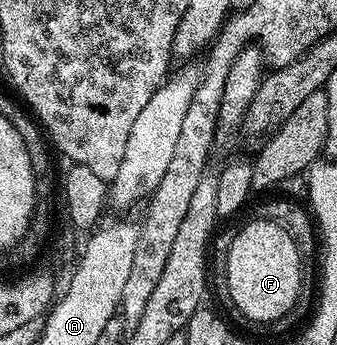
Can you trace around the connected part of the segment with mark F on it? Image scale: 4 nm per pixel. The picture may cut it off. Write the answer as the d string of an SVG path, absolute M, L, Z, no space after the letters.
M253 219L230 241L230 250L226 253L226 289L234 300L234 305L250 321L278 321L298 301L302 293L302 256L292 243L292 235L271 221Z

